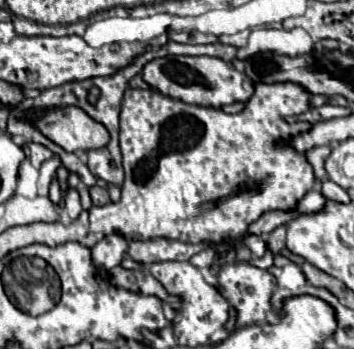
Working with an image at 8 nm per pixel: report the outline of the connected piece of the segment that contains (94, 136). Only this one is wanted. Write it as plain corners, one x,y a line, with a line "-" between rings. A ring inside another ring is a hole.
79,107
45,109
43,115
35,115
29,121
39,133
65,151
99,149
109,141
107,129

